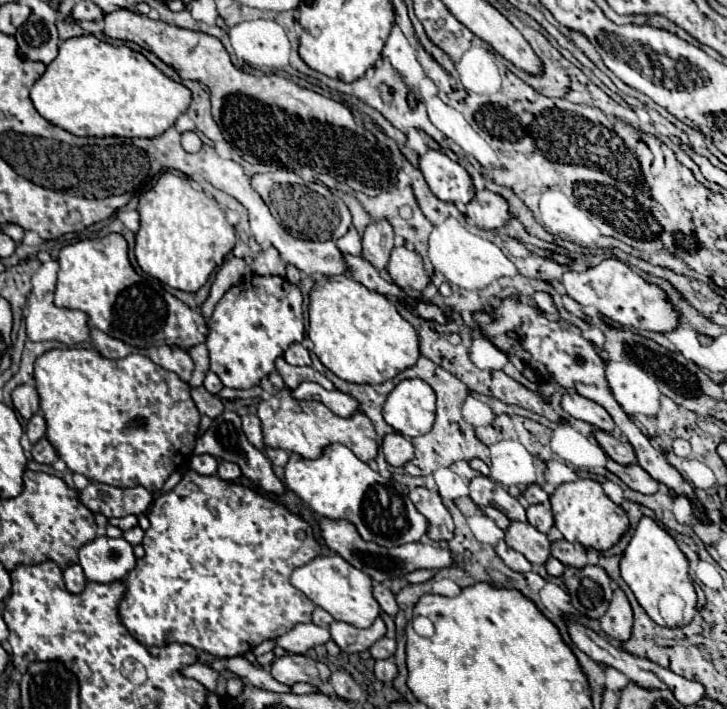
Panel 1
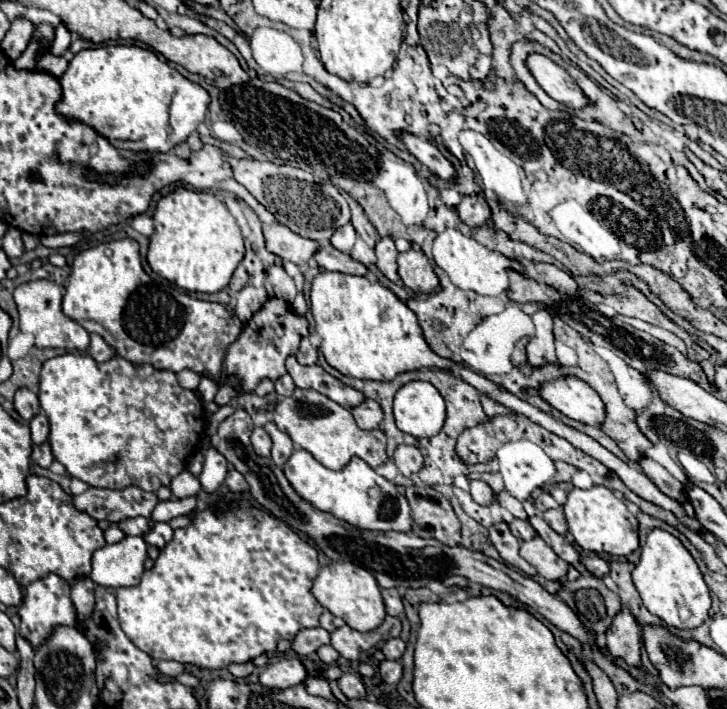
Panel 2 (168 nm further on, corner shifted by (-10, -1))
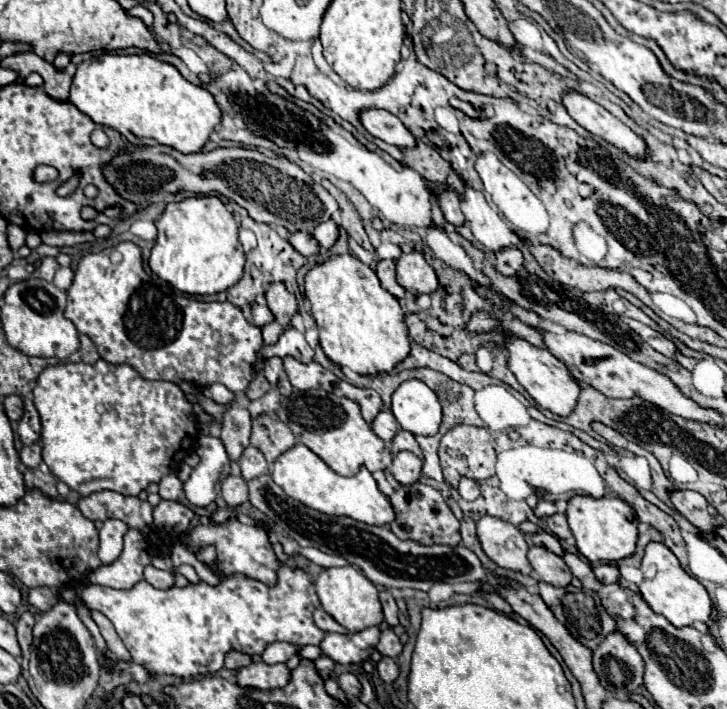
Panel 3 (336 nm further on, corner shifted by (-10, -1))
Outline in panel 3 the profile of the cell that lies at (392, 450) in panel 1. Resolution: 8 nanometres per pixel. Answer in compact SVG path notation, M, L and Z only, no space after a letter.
M412 452L394 454L390 472L402 486L410 486L410 484L418 482L420 470L422 470L422 462L416 454L412 454Z

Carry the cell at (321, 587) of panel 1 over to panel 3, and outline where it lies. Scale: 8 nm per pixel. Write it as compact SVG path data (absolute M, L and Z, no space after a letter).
M346 566L346 568L322 570L314 586L322 608L348 632L362 632L370 626L380 626L384 622L384 614L380 612L378 590L358 568Z

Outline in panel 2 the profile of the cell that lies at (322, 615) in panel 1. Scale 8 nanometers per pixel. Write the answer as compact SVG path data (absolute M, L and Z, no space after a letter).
M324 610L322 616L320 616L320 626L322 626L324 630L328 630L328 632L334 632L336 628L344 626L344 620L342 620L342 618L336 618L332 612Z

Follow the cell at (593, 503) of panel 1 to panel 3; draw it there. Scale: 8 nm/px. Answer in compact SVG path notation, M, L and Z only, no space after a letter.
M572 496L568 500L568 512L566 512L570 530L576 538L578 552L592 564L596 562L616 562L622 558L628 558L636 552L636 540L638 540L638 520L632 508L622 502L620 498L604 498L596 500L592 496Z

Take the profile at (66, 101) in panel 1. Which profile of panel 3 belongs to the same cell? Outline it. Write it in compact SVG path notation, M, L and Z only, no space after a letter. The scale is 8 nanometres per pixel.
M100 54L92 60L86 60L78 66L72 88L70 102L92 118L96 124L110 126L118 130L132 144L146 144L148 140L170 146L182 154L200 152L208 142L214 128L222 122L222 112L216 106L212 94L202 86L190 84L172 64L162 62L150 54Z

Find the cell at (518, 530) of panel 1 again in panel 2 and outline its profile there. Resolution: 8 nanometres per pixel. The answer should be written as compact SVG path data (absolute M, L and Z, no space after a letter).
M540 536L522 542L520 556L526 562L530 562L538 570L540 576L548 580L562 580L570 566L568 562L560 560L560 556L556 556L556 552Z

